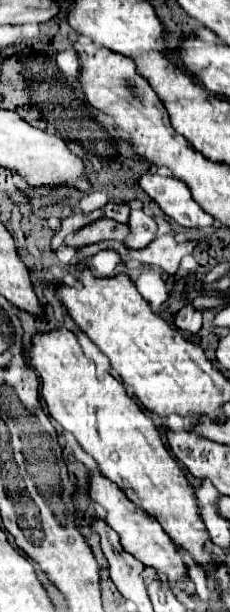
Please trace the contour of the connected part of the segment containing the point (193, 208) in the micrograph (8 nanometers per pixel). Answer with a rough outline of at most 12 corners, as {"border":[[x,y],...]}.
{"border":[[140,177],[140,187],[182,227],[214,225],[176,177]]}

